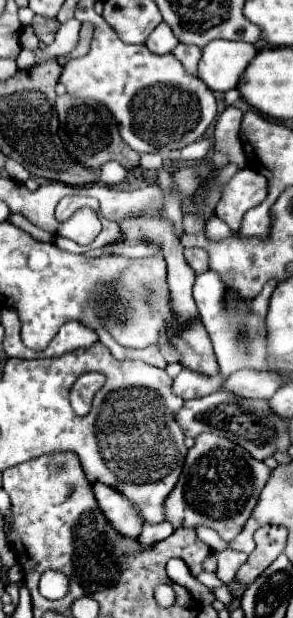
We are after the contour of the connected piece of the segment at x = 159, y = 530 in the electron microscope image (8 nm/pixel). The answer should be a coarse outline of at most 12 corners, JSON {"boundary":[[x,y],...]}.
{"boundary":[[143,523],[141,543],[155,543],[175,529],[163,523]]}

